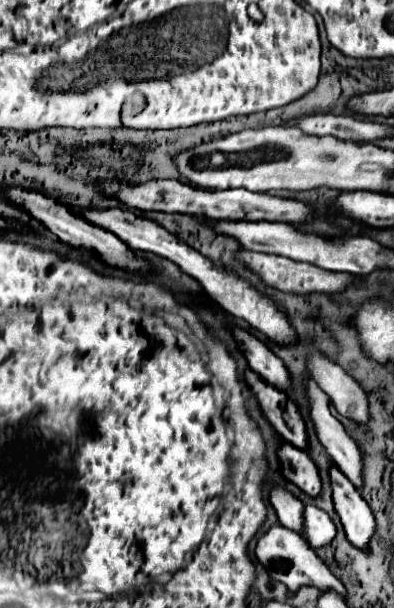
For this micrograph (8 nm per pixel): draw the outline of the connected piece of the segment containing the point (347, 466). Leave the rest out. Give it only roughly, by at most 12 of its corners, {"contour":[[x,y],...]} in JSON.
{"contour":[[309,378],[309,418],[337,468],[359,488],[359,448]]}

